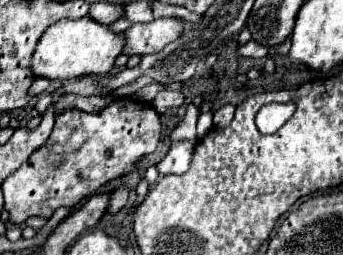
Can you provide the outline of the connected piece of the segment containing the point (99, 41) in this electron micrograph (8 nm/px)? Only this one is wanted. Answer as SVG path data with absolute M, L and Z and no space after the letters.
M89 16L79 20L59 20L57 24L51 24L43 32L41 42L37 42L29 70L35 78L55 82L77 80L81 76L103 76L111 72L115 58L123 50L123 44L121 34L111 32L107 26L91 20Z

